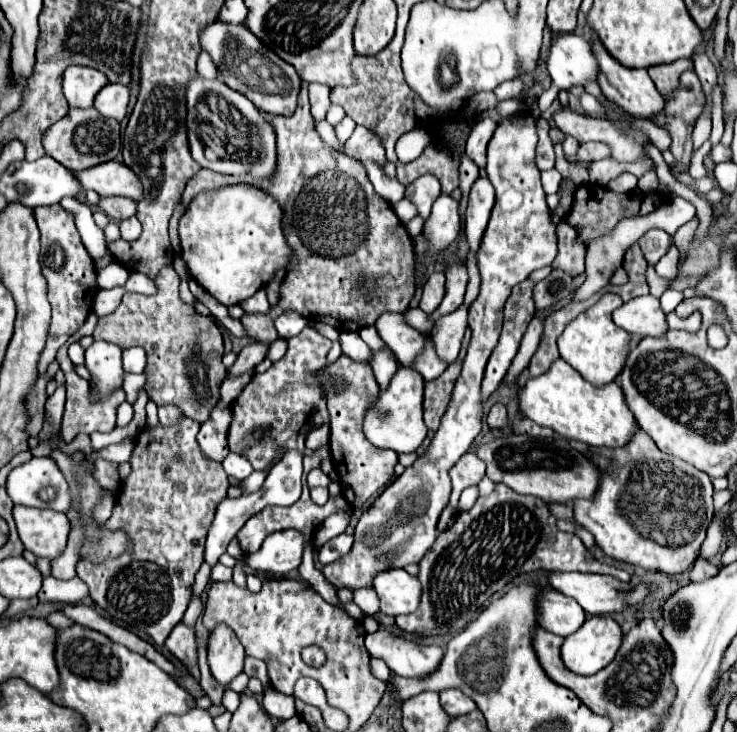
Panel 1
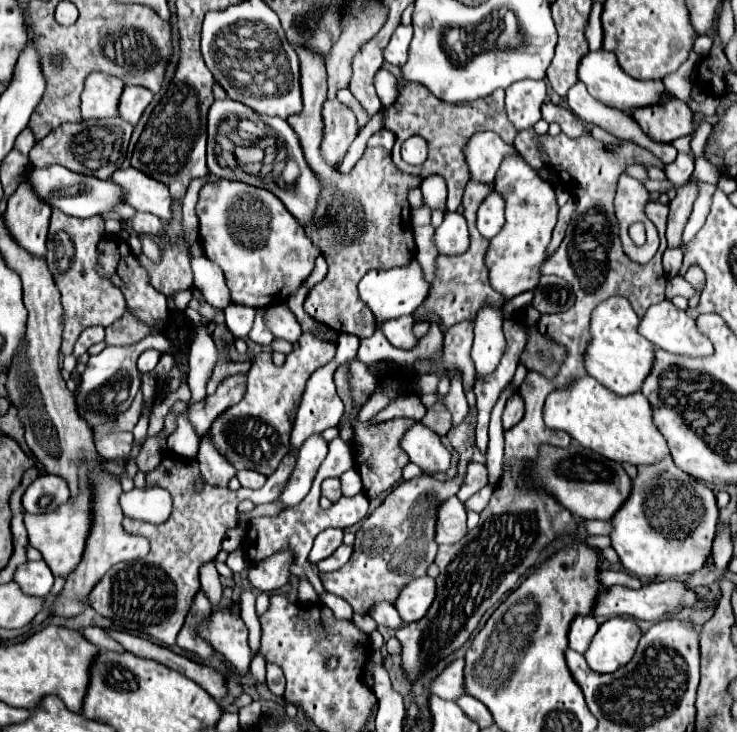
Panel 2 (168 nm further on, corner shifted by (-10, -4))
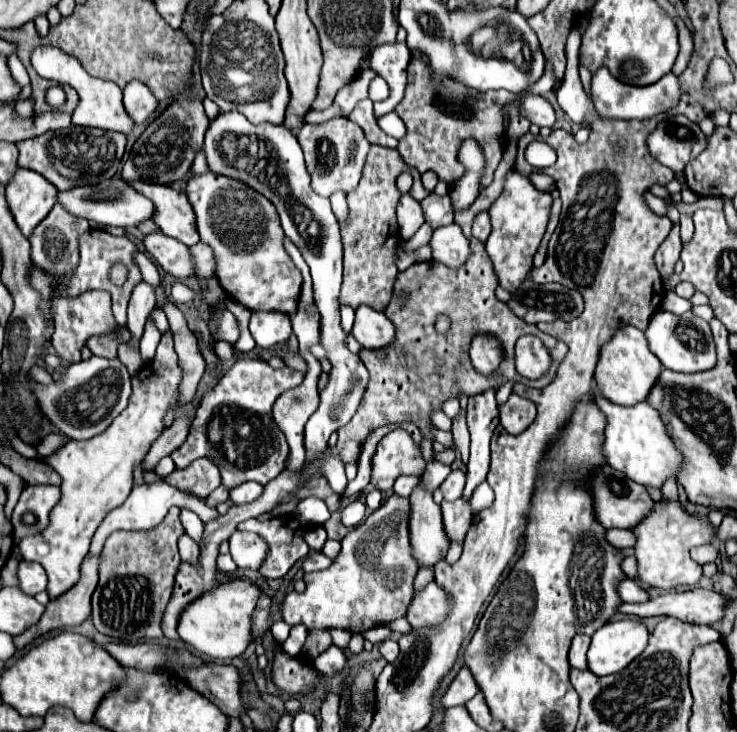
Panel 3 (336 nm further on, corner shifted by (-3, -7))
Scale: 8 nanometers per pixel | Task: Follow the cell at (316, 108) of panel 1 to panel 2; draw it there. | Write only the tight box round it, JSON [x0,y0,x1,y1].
[322,100,358,168]

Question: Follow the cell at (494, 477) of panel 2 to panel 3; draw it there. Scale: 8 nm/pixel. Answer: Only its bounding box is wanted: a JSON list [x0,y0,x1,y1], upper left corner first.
[471,481,493,513]

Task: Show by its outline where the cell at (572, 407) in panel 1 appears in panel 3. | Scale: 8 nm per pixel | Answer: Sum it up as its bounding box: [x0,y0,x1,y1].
[593,395,681,487]

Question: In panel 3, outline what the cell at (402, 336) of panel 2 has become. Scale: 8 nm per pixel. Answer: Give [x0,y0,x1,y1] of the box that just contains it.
[351,307,395,349]

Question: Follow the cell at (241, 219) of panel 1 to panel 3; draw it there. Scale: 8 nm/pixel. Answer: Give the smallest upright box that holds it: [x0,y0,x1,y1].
[185,171,303,313]

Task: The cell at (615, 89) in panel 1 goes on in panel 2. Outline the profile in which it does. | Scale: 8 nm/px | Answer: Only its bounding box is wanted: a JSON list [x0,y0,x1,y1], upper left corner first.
[630,98,694,144]

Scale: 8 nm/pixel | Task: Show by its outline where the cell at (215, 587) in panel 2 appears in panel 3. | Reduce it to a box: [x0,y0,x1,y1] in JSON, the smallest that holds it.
[179,535,199,565]

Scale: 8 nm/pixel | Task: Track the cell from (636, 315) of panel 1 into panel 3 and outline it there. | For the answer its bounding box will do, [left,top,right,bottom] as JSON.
[645,311,715,373]

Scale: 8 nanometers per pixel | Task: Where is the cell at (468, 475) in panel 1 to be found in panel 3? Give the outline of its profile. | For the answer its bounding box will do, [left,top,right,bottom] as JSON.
[441,471,467,501]

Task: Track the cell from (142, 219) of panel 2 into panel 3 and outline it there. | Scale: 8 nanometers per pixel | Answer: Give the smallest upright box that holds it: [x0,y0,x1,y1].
[143,231,195,279]

